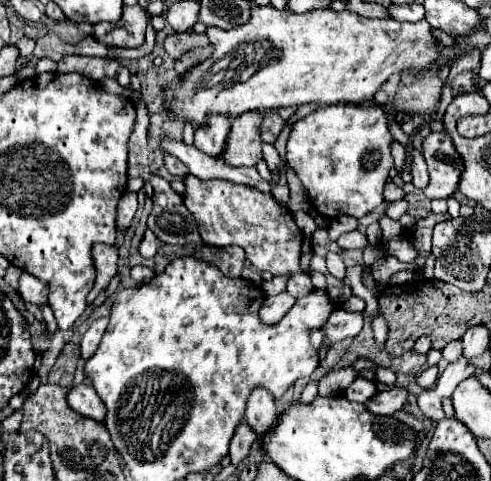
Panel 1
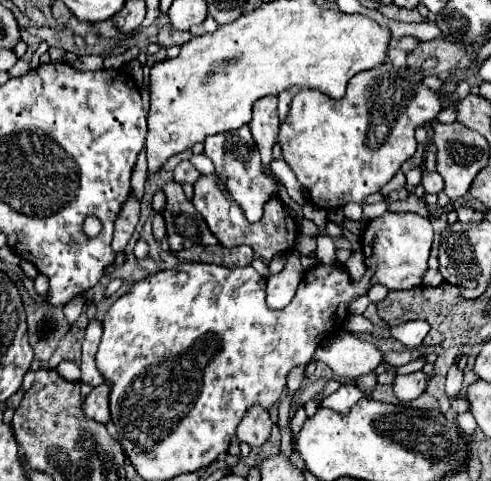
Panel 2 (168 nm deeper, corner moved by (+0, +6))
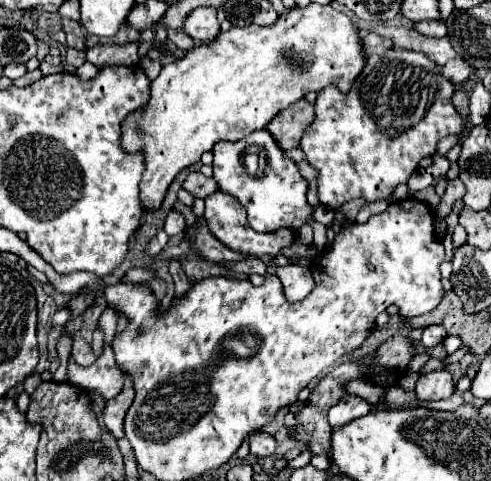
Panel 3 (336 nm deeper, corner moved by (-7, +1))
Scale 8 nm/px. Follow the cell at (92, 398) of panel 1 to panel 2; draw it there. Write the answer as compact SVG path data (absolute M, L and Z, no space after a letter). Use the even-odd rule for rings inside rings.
M107 382L95 386L87 394L87 398L83 400L83 412L85 412L85 416L89 416L91 420L97 420L101 424L105 424L109 420L109 384Z

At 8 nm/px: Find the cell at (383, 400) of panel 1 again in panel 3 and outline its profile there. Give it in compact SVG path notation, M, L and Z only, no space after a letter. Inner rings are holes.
M446 369L422 375L418 379L418 385L416 385L418 399L426 399L426 401L448 399L454 391L456 391L454 379L452 379L452 375Z

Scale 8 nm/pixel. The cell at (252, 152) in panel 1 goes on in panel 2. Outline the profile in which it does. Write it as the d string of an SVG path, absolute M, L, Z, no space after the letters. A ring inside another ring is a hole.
M265 96L253 104L253 118L249 122L257 150L261 152L263 164L271 162L271 146L277 140L279 118L277 118L277 98Z

